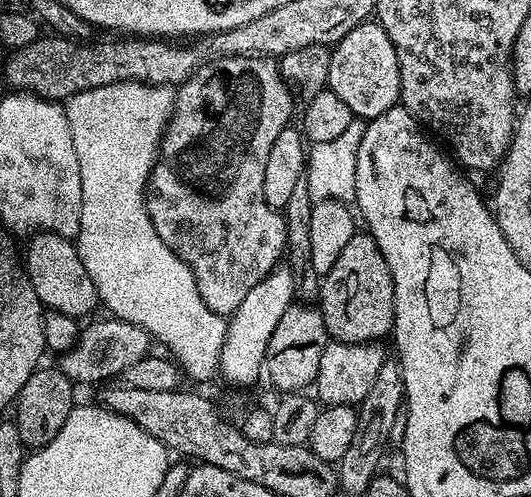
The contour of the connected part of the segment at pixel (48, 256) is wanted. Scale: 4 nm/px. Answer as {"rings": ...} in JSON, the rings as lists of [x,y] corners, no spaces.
{"rings":[[[39,231],[28,236],[27,243],[29,248],[26,251],[24,248],[23,266],[41,306],[51,311],[67,313],[78,321],[92,316],[92,311],[99,307],[97,290],[87,269],[83,269],[83,261],[79,261],[76,242],[50,231]]]}

